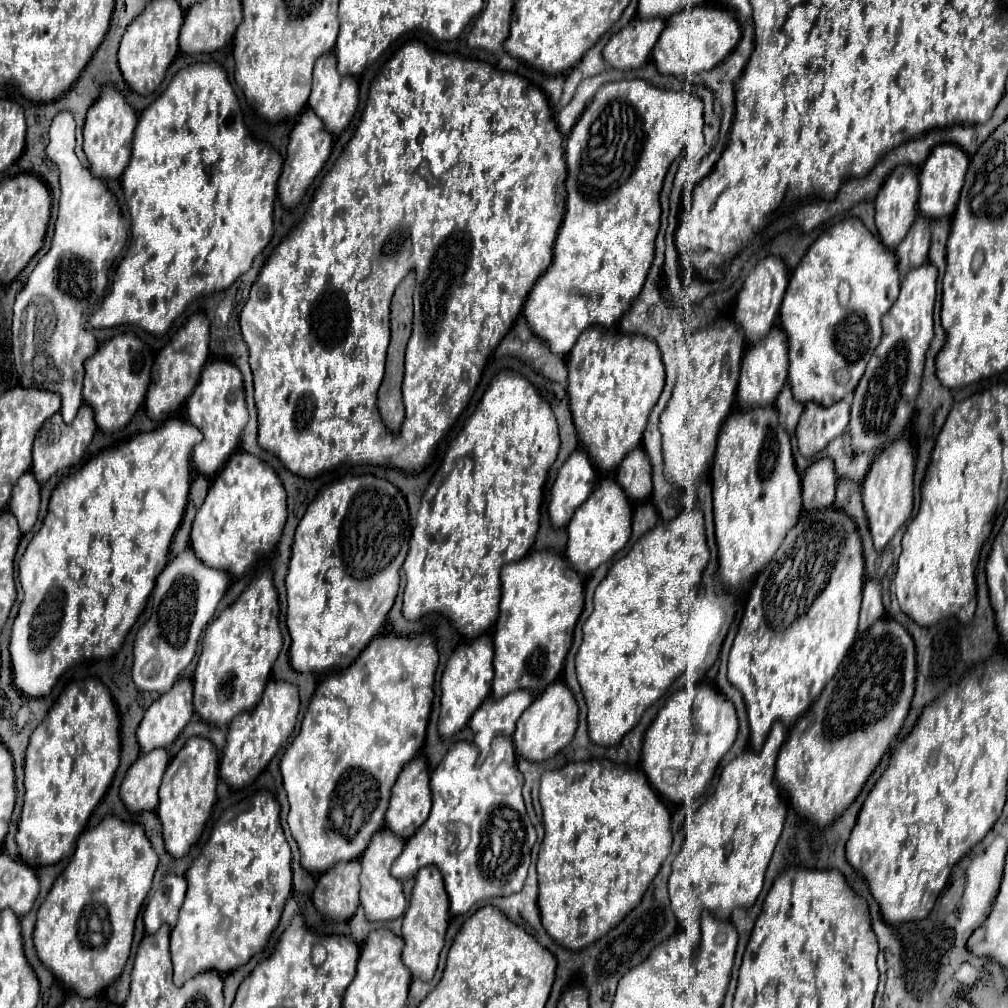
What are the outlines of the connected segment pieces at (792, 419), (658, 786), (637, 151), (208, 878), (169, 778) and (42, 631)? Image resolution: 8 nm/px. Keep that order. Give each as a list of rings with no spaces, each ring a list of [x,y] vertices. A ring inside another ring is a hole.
[[[785,384],[785,388],[781,390],[781,394],[777,396],[777,402],[775,402],[775,410],[779,414],[779,422],[785,426],[785,430],[789,434],[795,434],[795,428],[797,428],[797,422],[803,414],[803,408],[805,404],[797,402],[793,398],[793,392],[789,388],[789,384]]]
[[[695,684],[669,696],[643,738],[643,772],[649,784],[667,800],[691,804],[711,784],[721,758],[737,736],[733,704],[713,686]]]
[[[629,80],[629,82],[609,82],[605,86],[599,88],[599,92],[595,94],[593,102],[585,108],[585,112],[581,114],[581,118],[577,120],[577,124],[573,126],[567,144],[565,144],[565,162],[567,162],[567,208],[565,208],[565,218],[561,222],[561,228],[557,232],[557,240],[553,246],[553,262],[549,266],[549,270],[545,272],[545,276],[541,276],[537,280],[537,284],[533,286],[527,302],[525,302],[525,318],[527,324],[531,328],[531,332],[543,340],[549,350],[557,356],[567,356],[573,348],[573,344],[577,342],[577,336],[591,326],[599,326],[603,330],[611,330],[619,318],[629,310],[631,302],[639,296],[647,270],[653,262],[653,254],[655,254],[655,236],[659,230],[659,216],[661,216],[661,206],[659,206],[659,192],[663,186],[663,178],[667,174],[669,164],[679,156],[681,148],[683,148],[683,140],[689,136],[703,136],[703,102],[697,98],[697,95],[689,91],[673,91],[661,90],[653,84],[649,84],[647,80]]]
[[[263,790],[259,794],[255,794],[251,800],[245,800],[229,810],[225,810],[225,814],[215,822],[213,826],[213,832],[211,832],[211,838],[209,842],[205,844],[205,848],[201,850],[201,854],[193,860],[191,868],[187,870],[185,874],[187,878],[187,896],[181,904],[181,910],[179,910],[179,920],[177,920],[177,926],[173,928],[171,932],[171,958],[173,958],[173,982],[177,986],[183,986],[189,978],[193,978],[195,974],[199,972],[205,972],[205,970],[219,970],[221,974],[227,974],[239,966],[245,966],[249,962],[249,958],[261,950],[265,950],[273,930],[279,926],[279,920],[281,920],[281,912],[283,912],[283,906],[287,902],[287,898],[291,896],[291,850],[289,850],[289,844],[285,840],[285,834],[283,834],[283,828],[281,828],[281,822],[279,822],[279,804],[277,800],[273,798],[271,792]]]
[[[193,736],[185,742],[185,746],[179,750],[179,754],[171,760],[159,792],[159,806],[157,816],[163,826],[163,842],[171,856],[181,858],[189,852],[189,848],[197,842],[201,836],[209,816],[211,808],[217,798],[217,750],[207,738]]]
[[[171,418],[155,430],[99,452],[79,472],[63,478],[53,492],[43,526],[19,560],[19,580],[25,596],[11,628],[9,652],[13,684],[25,696],[47,696],[67,668],[85,658],[113,656],[125,642],[127,632],[155,590],[157,576],[167,566],[169,544],[187,506],[189,452],[197,436],[201,434],[193,424]]]

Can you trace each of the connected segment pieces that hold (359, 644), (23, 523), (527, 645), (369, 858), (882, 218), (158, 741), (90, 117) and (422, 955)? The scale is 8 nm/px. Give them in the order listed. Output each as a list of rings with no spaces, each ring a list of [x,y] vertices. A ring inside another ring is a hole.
[[[371,474],[347,476],[331,488],[321,490],[321,494],[307,506],[301,518],[293,556],[287,574],[287,628],[291,634],[291,666],[297,672],[323,672],[329,668],[347,668],[365,650],[365,646],[381,634],[387,614],[395,602],[401,566],[409,552],[411,538],[411,518],[405,496],[383,478]]]
[[[25,472],[13,486],[9,510],[19,522],[19,530],[25,534],[33,528],[39,512],[39,484],[33,480],[31,472]]]
[[[539,550],[525,560],[501,568],[501,612],[495,622],[493,646],[497,678],[493,700],[523,688],[539,696],[549,684],[561,678],[565,656],[571,648],[573,628],[583,612],[583,578],[571,572],[565,558],[553,550]]]
[[[383,828],[373,836],[373,840],[367,846],[367,850],[359,858],[359,862],[363,866],[363,874],[361,874],[361,904],[365,908],[367,920],[371,920],[371,922],[395,920],[407,908],[407,898],[403,894],[403,886],[401,886],[401,882],[397,878],[391,876],[391,866],[397,860],[397,856],[401,854],[403,844],[405,842],[397,840],[397,836],[393,836],[393,832]]]
[[[897,166],[891,176],[885,180],[885,184],[881,186],[877,200],[875,200],[875,224],[879,228],[881,240],[889,250],[895,250],[897,244],[905,238],[905,234],[909,232],[911,224],[917,218],[917,172],[911,166]]]
[[[183,678],[183,680],[177,680],[177,684],[173,684],[173,688],[169,692],[159,696],[145,710],[141,724],[137,726],[137,732],[135,732],[141,754],[151,752],[153,748],[169,748],[173,744],[173,740],[183,732],[183,728],[191,716],[193,716],[193,682],[189,678]]]
[[[107,86],[101,90],[99,98],[87,112],[87,120],[83,126],[83,152],[89,160],[89,170],[93,176],[107,180],[107,178],[119,178],[125,170],[125,164],[129,164],[129,144],[133,142],[133,132],[137,126],[137,114],[135,110],[125,102],[121,92],[113,86]]]
[[[425,866],[419,870],[415,878],[415,888],[411,894],[409,908],[403,916],[403,930],[401,930],[401,938],[405,942],[401,958],[403,964],[411,970],[413,978],[431,980],[435,976],[447,924],[449,924],[449,896],[445,892],[441,872],[435,866]]]

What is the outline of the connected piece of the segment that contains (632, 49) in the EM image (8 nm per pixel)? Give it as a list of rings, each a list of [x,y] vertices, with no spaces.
[[[633,18],[623,30],[611,36],[603,48],[603,58],[617,70],[631,70],[643,66],[651,58],[653,44],[661,36],[665,22],[661,18],[641,20]]]

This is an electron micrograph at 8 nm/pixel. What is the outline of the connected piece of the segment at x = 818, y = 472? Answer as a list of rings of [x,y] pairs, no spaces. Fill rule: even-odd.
[[[821,458],[803,476],[803,508],[825,510],[833,504],[837,476],[833,476],[833,460]]]

